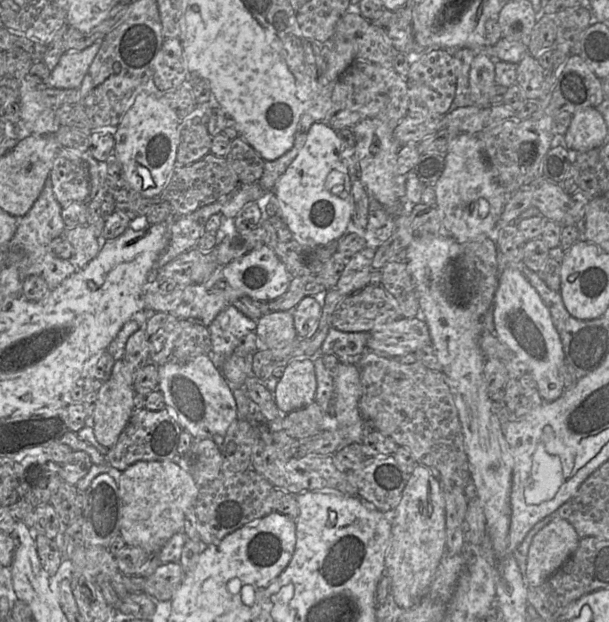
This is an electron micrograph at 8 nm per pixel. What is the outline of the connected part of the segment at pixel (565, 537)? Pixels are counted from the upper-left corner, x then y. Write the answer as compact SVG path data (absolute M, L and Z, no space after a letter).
M555 519L543 526L529 547L526 580L528 586L541 585L575 551L579 536L564 519Z

